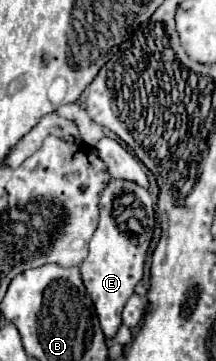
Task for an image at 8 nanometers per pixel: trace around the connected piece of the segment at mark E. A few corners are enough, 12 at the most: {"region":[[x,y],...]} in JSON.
{"region":[[111,178],[81,280],[105,336],[143,278],[149,192]]}

